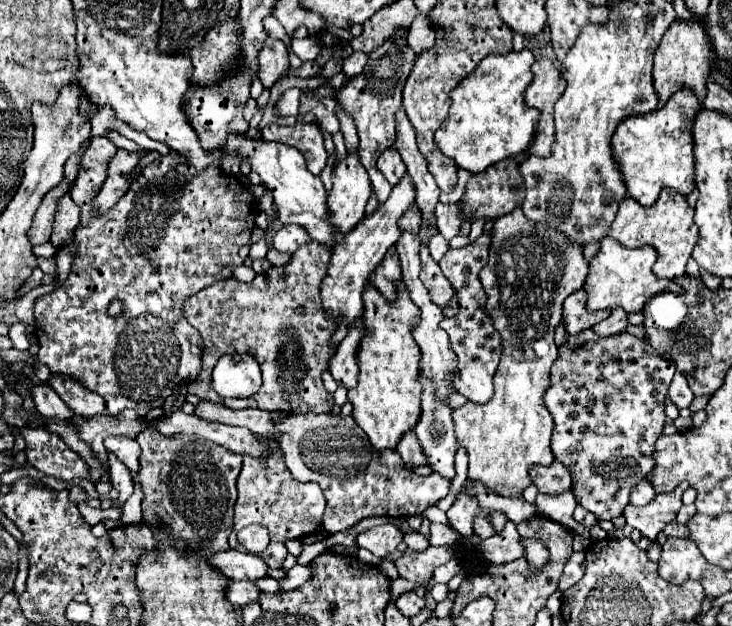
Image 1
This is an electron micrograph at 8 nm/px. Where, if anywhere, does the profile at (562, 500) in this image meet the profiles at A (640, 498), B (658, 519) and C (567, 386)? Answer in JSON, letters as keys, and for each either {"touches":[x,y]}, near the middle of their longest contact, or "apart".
{"A":"apart","B":"apart","C":{"touches":[575,495]}}

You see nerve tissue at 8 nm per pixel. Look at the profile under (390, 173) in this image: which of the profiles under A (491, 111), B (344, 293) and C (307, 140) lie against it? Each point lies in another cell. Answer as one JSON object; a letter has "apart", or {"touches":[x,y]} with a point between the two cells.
{"A":"apart","B":{"touches":[399,181]},"C":"apart"}

